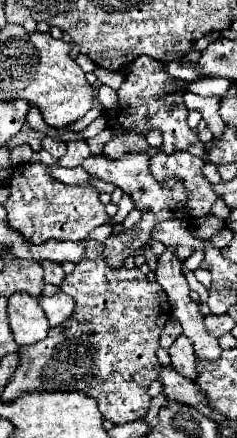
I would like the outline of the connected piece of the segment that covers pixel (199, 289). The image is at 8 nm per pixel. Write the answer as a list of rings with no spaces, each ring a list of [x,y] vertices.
[[[186,273],[186,281],[188,281],[190,289],[194,289],[194,291],[200,295],[200,303],[208,301],[208,289],[194,277],[194,273]]]

